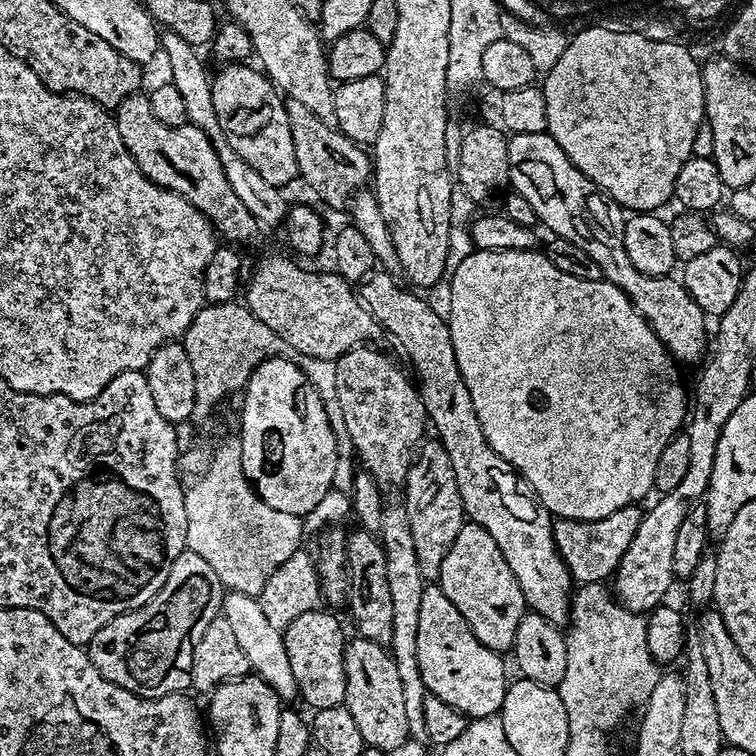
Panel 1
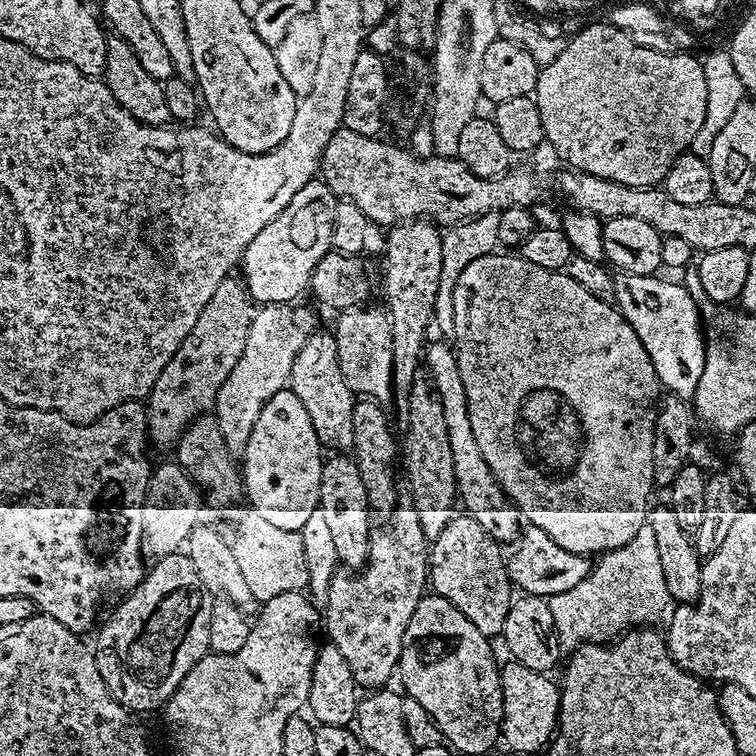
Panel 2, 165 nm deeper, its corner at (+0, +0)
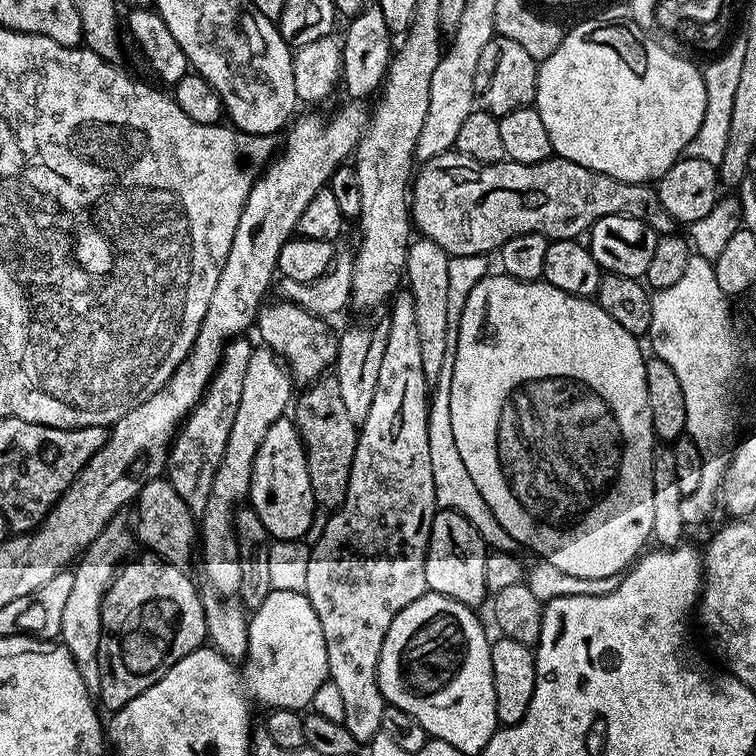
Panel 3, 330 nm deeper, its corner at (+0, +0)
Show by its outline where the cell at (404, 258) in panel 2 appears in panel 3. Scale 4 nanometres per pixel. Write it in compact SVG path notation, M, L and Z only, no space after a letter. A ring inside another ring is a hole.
M407 290L397 291L390 301L392 313L386 316L388 337L386 350L382 353L382 366L378 370L378 386L374 390L374 402L370 402L370 414L358 425L354 462L350 466L350 482L346 486L346 498L339 508L329 515L325 529L315 537L316 545L310 548L310 563L306 565L306 586L303 593L308 597L310 606L314 606L314 614L318 614L318 622L322 622L322 638L326 642L328 655L328 680L342 693L344 708L344 725L346 730L356 740L357 745L364 746L379 734L382 726L382 710L386 701L382 690L378 686L378 658L382 654L382 642L386 642L386 634L390 630L390 622L410 606L418 598L422 598L428 591L426 582L426 554L430 542L432 520L438 511L436 495L434 494L434 470L430 470L430 438L428 437L428 401L430 399L430 381L426 374L422 374L422 350L418 343L418 325L414 319L414 298Z

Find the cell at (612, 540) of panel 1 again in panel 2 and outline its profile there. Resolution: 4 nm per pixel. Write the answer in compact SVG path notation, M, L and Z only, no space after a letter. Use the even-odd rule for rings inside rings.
M525 523L520 529L518 539L515 541L512 556L507 557L508 577L512 579L513 585L521 593L529 596L550 597L554 594L562 594L578 586L586 574L590 574L593 561L587 556L576 556L570 550L562 550L558 542L546 534L546 530L538 530L538 526Z

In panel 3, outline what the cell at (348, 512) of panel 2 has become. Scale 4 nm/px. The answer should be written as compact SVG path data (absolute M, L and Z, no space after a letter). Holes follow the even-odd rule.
M325 374L315 383L307 385L304 392L295 397L294 423L300 432L306 454L306 470L310 474L310 490L317 505L327 510L335 510L346 498L346 486L350 482L350 466L354 462L354 450L358 426L350 418L338 394L335 375Z

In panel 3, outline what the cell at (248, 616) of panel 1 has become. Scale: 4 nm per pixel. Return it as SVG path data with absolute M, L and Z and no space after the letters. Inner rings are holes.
M157 478L147 481L141 487L140 495L134 501L134 509L136 508L136 528L134 524L134 536L137 541L140 540L145 544L147 551L151 555L165 560L167 564L187 565L187 560L194 556L194 549L198 544L198 522L194 517L191 508L186 506L186 502L182 502L182 498L178 498L178 490L174 490L174 486L166 478Z

